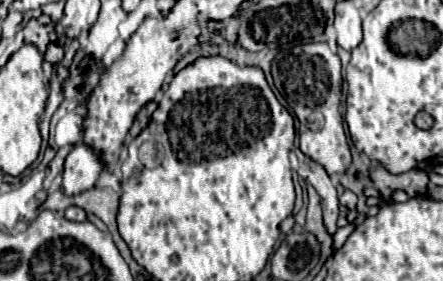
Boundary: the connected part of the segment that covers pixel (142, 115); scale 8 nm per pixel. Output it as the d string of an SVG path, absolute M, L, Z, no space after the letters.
M151 101L151 103L147 103L147 105L137 113L137 117L135 117L135 121L133 121L133 127L129 129L129 135L131 135L131 137L137 137L137 135L147 127L147 123L149 123L149 119L151 119L151 115L153 115L155 109L157 109L157 103Z

